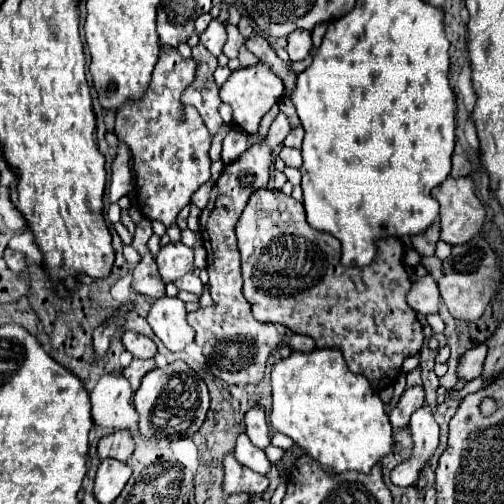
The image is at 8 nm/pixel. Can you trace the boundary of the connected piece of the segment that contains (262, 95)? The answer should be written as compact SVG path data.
M257 63L253 67L237 69L231 73L227 83L221 87L221 101L233 107L233 125L245 133L257 133L263 115L283 97L283 81L277 77L267 63Z

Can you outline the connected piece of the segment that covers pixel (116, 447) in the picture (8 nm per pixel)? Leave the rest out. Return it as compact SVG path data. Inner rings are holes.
M117 431L99 441L97 457L99 459L117 459L121 463L127 463L129 457L133 455L133 451L135 451L135 443L133 443L131 433Z

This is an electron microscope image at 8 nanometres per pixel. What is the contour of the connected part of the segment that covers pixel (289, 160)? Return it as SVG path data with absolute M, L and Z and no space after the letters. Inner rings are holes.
M283 147L279 151L279 157L285 161L287 167L301 167L301 151L299 149L289 149L289 147Z

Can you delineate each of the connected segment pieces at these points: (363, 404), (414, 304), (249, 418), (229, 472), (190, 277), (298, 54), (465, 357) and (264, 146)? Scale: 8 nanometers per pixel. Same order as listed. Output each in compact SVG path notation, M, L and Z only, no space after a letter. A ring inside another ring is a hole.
M313 349L309 353L293 351L289 357L279 359L273 365L271 385L273 385L273 411L271 411L273 429L291 437L295 445L305 449L323 467L333 469L335 473L351 469L367 473L375 463L381 461L383 455L393 451L393 427L389 423L381 397L363 375L355 375L349 371L339 349Z
M425 275L411 283L411 289L407 293L407 303L417 313L423 313L423 315L437 313L439 301L441 301L441 295L439 295L439 287L433 277Z
M251 407L251 411L245 415L245 423L247 423L247 437L251 439L251 443L259 449L265 449L269 445L269 429L263 409Z
M227 455L227 459L223 461L225 465L225 481L223 481L223 491L227 495L233 493L265 493L269 489L269 479L243 467L241 463L237 463L237 459L233 459L233 455Z
M187 273L187 275L183 275L181 279L177 279L177 281L175 281L175 287L181 289L181 291L197 293L197 295L201 295L201 291L203 291L201 279L199 279L197 275L193 275L193 273Z
M303 29L293 31L287 43L287 53L291 61L305 61L309 57L309 51L311 51L311 33Z
M477 345L461 355L457 365L457 379L473 381L483 371L483 359L487 355L487 345Z
M279 113L277 119L271 123L267 137L261 143L251 145L247 151L239 155L239 159L225 165L221 177L217 179L211 191L209 205L201 211L199 217L201 221L199 231L203 235L203 247L207 249L207 273L209 273L213 305L207 309L197 309L195 313L187 313L187 323L195 329L195 343L203 349L211 373L231 385L239 385L239 383L249 385L261 381L267 357L271 355L271 351L275 351L281 345L285 337L283 325L257 321L251 313L249 301L243 297L241 261L239 261L235 225L249 197L257 189L267 187L275 153L281 147L283 139L289 135L289 131L291 131L289 119L283 113Z

